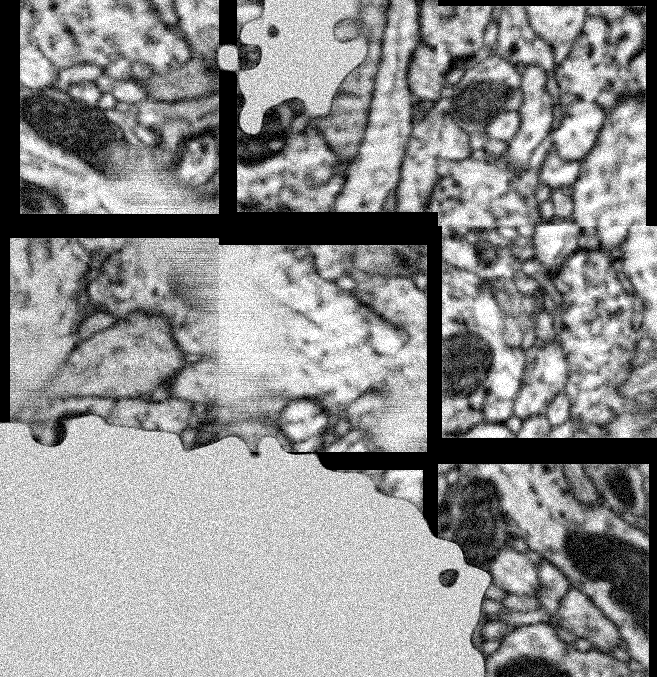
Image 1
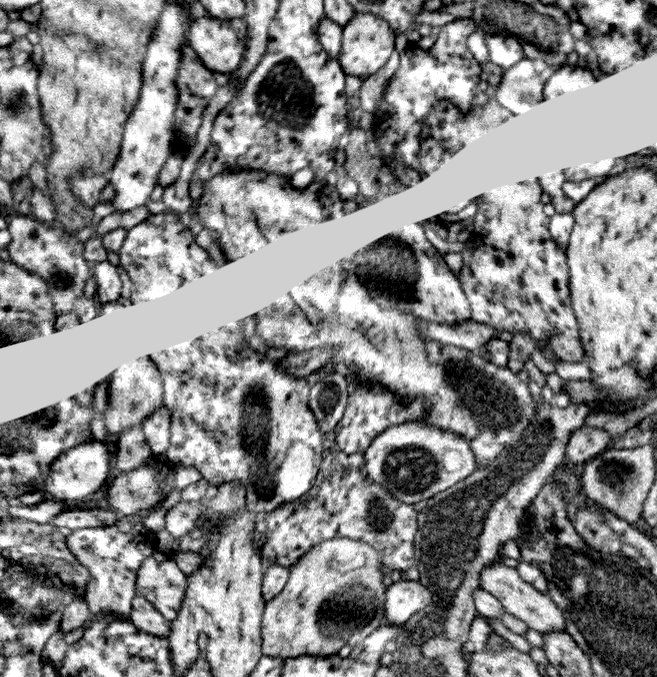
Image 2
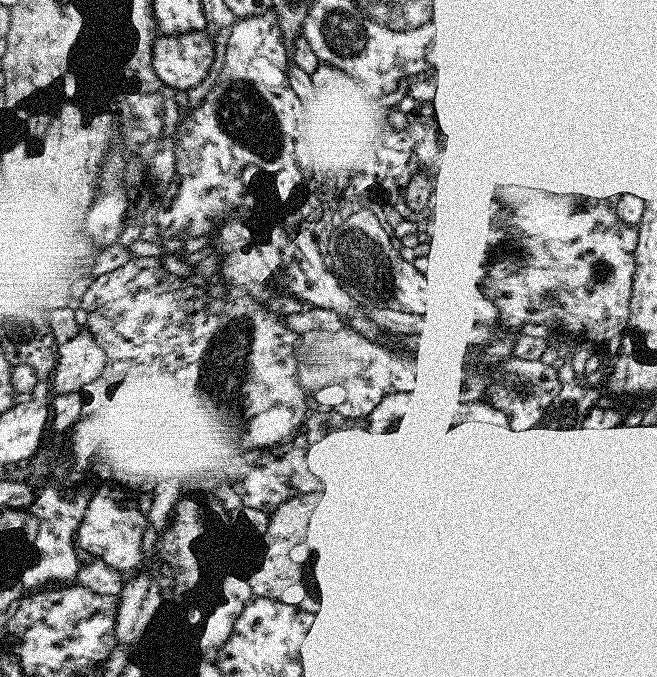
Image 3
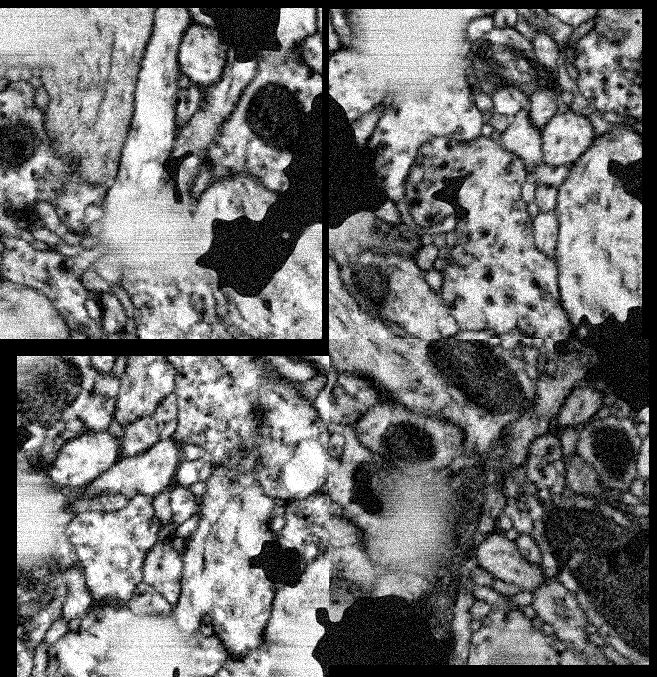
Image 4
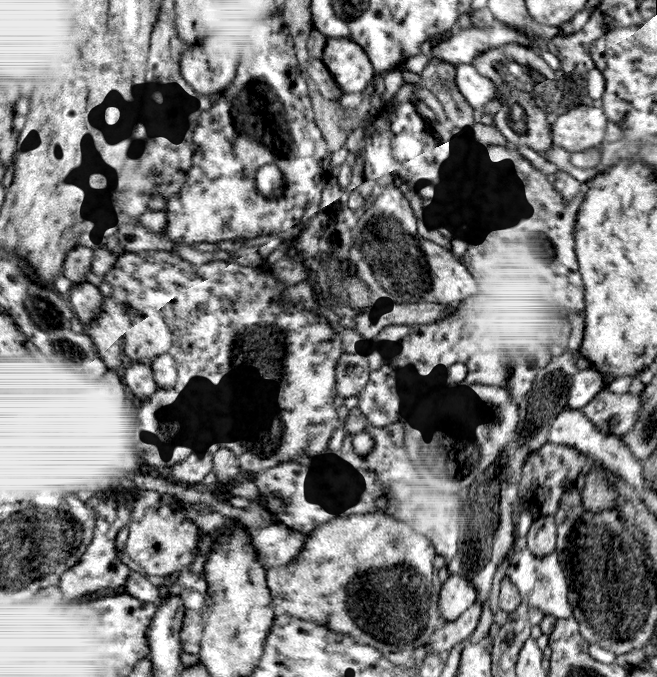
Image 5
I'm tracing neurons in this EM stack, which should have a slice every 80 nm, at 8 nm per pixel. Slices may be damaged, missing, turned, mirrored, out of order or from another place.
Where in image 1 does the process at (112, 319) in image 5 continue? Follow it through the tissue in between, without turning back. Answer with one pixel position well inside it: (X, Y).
(547, 368)

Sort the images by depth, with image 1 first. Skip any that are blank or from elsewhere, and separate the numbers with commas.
1, 4, 2, 3, 5

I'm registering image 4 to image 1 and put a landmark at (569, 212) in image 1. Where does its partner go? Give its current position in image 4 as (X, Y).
(553, 215)

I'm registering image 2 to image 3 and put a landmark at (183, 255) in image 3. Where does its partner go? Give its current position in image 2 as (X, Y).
(201, 217)

